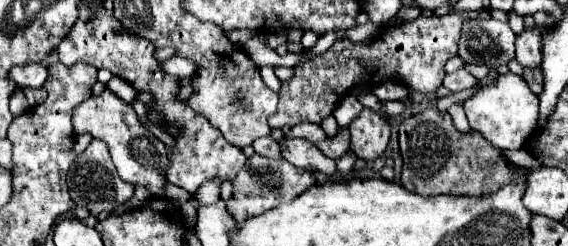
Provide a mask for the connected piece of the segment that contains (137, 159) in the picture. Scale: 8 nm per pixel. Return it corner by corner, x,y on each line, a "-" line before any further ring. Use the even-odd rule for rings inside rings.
104,90
100,96
92,96
86,102
78,104
72,112
72,126
76,134
88,132
92,138
98,138
108,144
112,160
118,168
122,180
130,184
144,184
152,196
164,198
164,182
166,182
166,166
168,166
168,150
166,146
154,138
138,120
134,108
120,100
110,90

